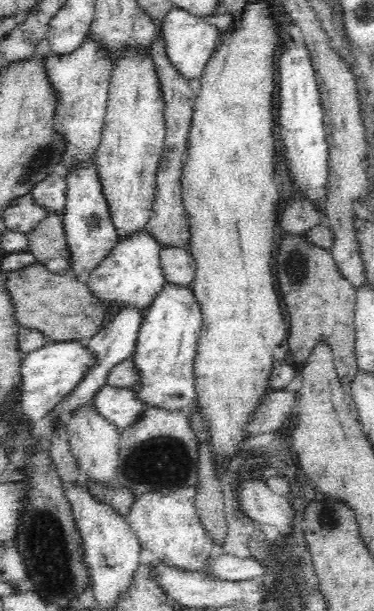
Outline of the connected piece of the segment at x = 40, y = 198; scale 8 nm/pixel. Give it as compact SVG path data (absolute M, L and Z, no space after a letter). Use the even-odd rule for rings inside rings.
M51 173L45 181L37 183L31 189L33 199L37 204L45 206L49 212L63 212L67 203L66 176Z

